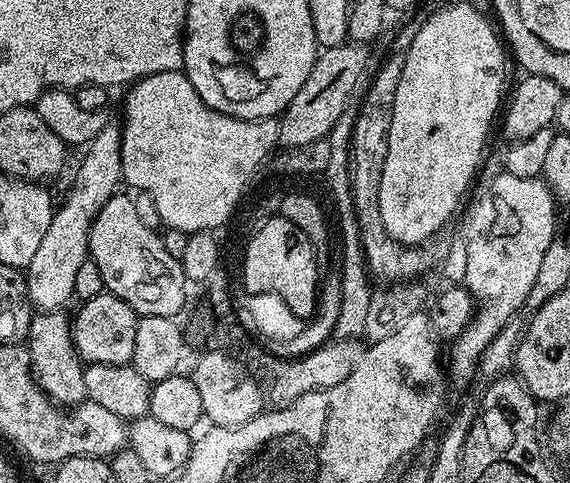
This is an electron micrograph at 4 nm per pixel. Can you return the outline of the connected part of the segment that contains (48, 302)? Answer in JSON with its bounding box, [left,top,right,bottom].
[26,122,122,313]

